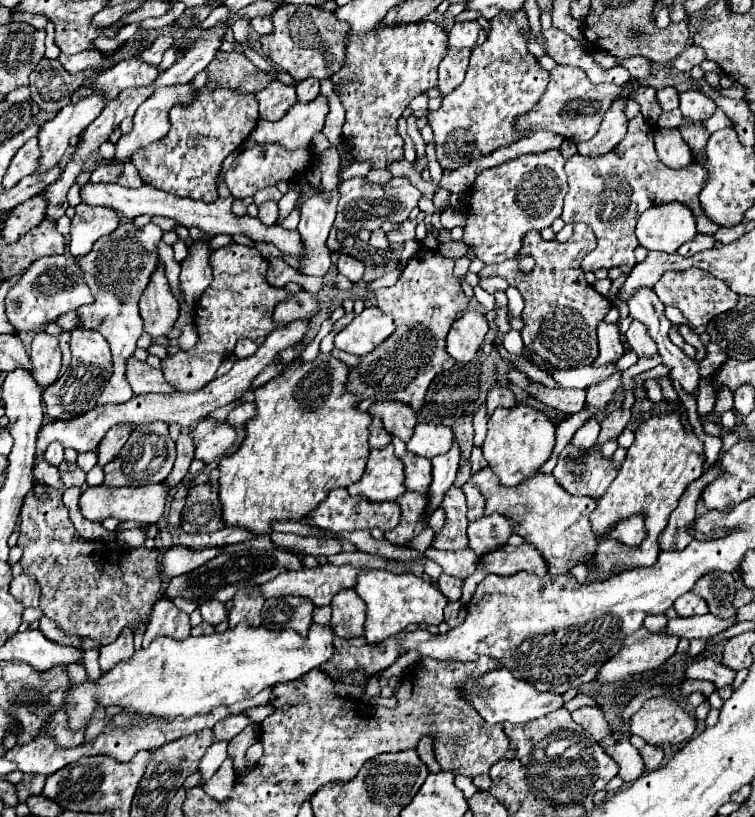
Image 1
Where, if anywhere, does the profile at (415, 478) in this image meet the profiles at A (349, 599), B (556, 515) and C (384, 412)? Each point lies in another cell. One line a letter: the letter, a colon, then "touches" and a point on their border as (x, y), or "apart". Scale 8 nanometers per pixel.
A: apart
B: apart
C: touches (399, 438)

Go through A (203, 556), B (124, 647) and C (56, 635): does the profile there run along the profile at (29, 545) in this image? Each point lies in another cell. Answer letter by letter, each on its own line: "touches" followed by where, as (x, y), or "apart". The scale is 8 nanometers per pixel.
A: touches (161, 572)
B: touches (118, 636)
C: touches (61, 628)

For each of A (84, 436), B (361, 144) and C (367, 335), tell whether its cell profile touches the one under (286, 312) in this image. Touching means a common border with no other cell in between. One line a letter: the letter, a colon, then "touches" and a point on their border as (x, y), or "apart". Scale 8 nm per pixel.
A: touches (295, 321)
B: apart
C: apart

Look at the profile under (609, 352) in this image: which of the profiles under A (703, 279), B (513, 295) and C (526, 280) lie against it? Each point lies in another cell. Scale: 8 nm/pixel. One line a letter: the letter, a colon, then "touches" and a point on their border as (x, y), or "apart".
A: apart
B: apart
C: touches (597, 341)

